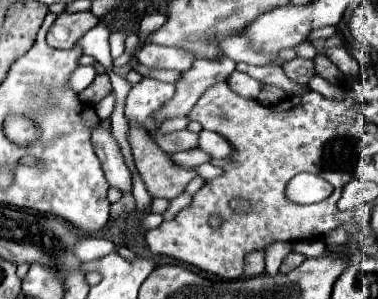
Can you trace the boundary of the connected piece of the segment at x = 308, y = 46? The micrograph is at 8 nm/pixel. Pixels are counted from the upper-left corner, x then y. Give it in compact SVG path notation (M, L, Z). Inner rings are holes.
M309 40L297 44L297 46L295 46L295 52L297 52L297 56L301 56L301 58L309 58L309 60L313 60L313 58L317 56L317 50L315 50L315 46L313 46Z

